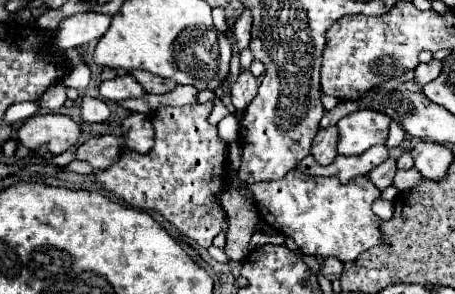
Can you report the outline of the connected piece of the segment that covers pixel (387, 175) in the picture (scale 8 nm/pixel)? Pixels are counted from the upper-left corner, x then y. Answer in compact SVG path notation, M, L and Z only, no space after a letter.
M388 158L380 166L376 166L376 170L372 170L372 174L368 174L368 178L376 184L376 188L384 190L384 188L392 186L394 174L396 174L396 160Z

